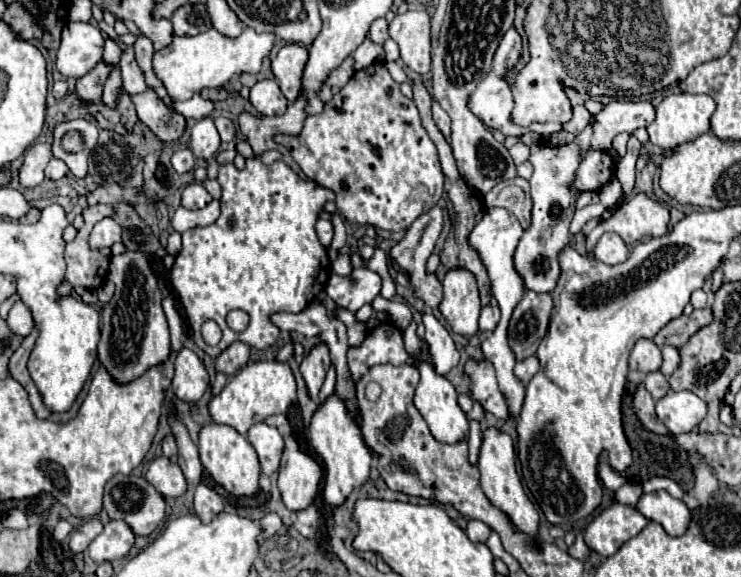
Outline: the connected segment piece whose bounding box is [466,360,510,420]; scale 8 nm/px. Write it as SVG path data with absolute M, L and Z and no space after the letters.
M470 360L470 362L466 362L466 374L472 380L474 400L480 402L482 408L492 412L496 418L508 420L510 418L508 402L506 402L506 396L502 394L500 386L498 386L494 366L486 360L482 360L482 362Z

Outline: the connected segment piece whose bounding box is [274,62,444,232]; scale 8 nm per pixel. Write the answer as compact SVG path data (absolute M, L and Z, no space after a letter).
M374 62L370 68L358 70L324 106L322 114L306 118L300 136L276 136L274 140L290 150L292 158L310 180L334 190L338 212L342 212L348 222L390 232L408 230L420 214L432 210L442 198L444 178L442 168L438 166L434 142L430 142L418 118L418 108L400 92L400 86L392 80L384 62Z

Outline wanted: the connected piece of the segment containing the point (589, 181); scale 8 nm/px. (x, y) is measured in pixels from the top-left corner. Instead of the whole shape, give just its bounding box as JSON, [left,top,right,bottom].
[576,150,614,192]

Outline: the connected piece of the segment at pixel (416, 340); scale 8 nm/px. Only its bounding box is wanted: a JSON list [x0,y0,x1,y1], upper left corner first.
[404,320,422,358]

